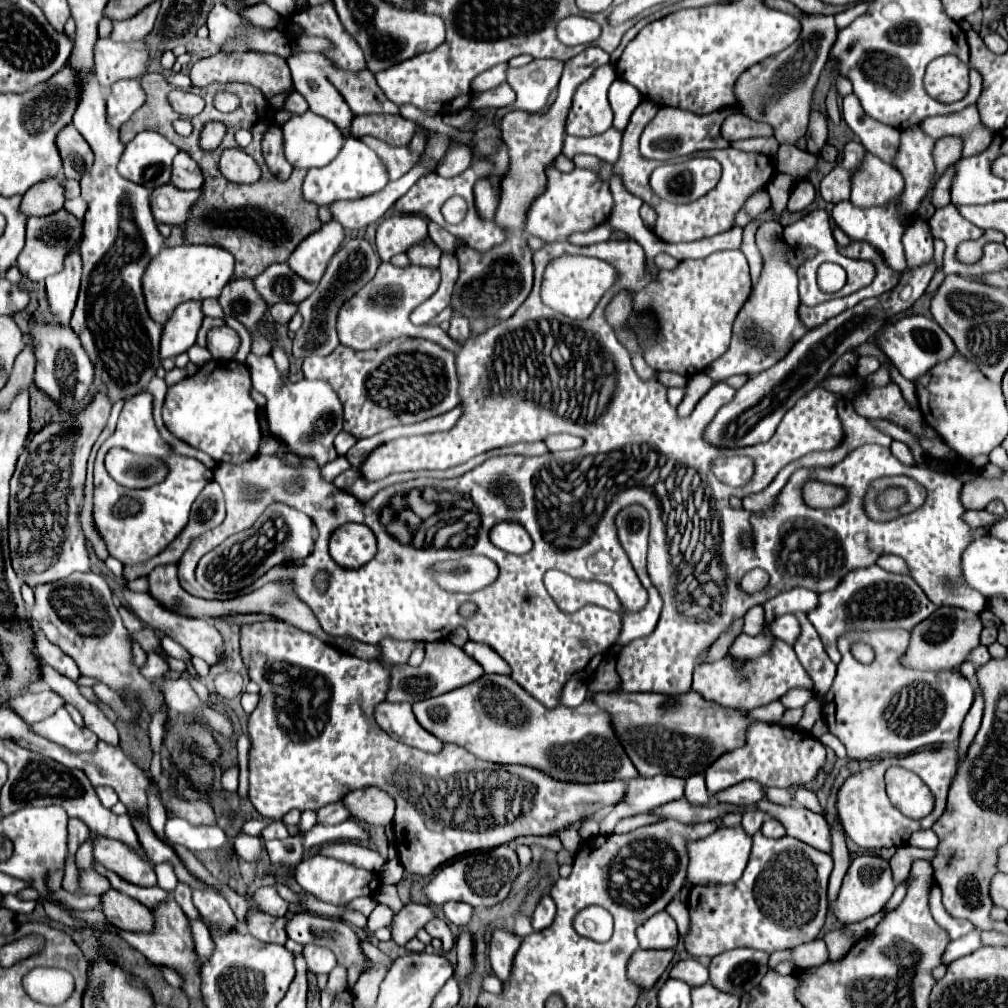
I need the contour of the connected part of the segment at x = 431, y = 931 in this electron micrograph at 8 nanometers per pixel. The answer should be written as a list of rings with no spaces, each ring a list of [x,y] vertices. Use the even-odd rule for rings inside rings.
[[[432,919],[424,929],[426,929],[426,933],[428,933],[430,937],[436,937],[436,939],[442,941],[444,951],[450,951],[450,949],[454,947],[456,941],[454,941],[454,935],[452,935],[450,927],[446,925],[446,921],[442,921],[442,919]]]

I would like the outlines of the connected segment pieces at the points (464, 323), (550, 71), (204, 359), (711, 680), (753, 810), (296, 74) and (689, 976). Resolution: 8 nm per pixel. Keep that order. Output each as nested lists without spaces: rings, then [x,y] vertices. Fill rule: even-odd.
[[[454,313],[452,319],[450,319],[448,335],[450,335],[452,339],[456,339],[458,343],[464,343],[464,341],[470,337],[470,321],[468,321],[468,317]]]
[[[534,59],[520,69],[508,69],[506,83],[516,91],[517,100],[510,106],[498,108],[493,124],[500,130],[501,119],[512,110],[523,109],[542,113],[550,93],[558,87],[564,63],[558,59]]]
[[[198,345],[190,347],[190,351],[188,351],[188,357],[190,357],[190,361],[192,361],[196,367],[202,367],[204,363],[208,363],[208,361],[212,359],[212,355],[208,353],[208,349],[204,349],[204,347],[198,347]]]
[[[774,639],[774,647],[770,647],[764,655],[744,659],[742,663],[736,663],[728,657],[714,663],[702,663],[694,669],[692,681],[692,689],[698,691],[704,699],[738,709],[756,709],[760,705],[778,701],[788,693],[790,687],[806,687],[808,691],[812,691],[814,683],[806,669],[802,669],[802,663],[798,661],[794,649],[780,639]]]
[[[748,807],[746,811],[744,811],[744,817],[742,817],[742,827],[744,827],[744,831],[748,833],[748,835],[754,835],[760,827],[762,827],[762,823],[764,823],[764,811],[760,811],[758,807]]]
[[[292,51],[292,55],[288,57],[288,67],[290,67],[290,71],[292,71],[294,89],[300,91],[300,93],[306,97],[306,101],[310,103],[310,109],[312,109],[314,113],[320,113],[320,115],[324,115],[326,119],[330,119],[342,133],[348,135],[351,121],[355,115],[350,111],[348,103],[344,101],[342,93],[328,80],[328,73],[332,71],[328,59],[324,59],[320,53]],[[328,87],[332,87],[332,95],[328,95]]]
[[[696,959],[678,961],[678,963],[672,967],[670,977],[686,981],[690,987],[698,987],[698,985],[704,985],[704,983],[708,981],[708,967],[704,967],[704,965],[702,965],[700,961],[696,961]]]

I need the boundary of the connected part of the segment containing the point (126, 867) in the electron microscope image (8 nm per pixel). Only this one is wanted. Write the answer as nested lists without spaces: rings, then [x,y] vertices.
[[[98,837],[94,841],[94,859],[104,867],[108,867],[110,871],[118,873],[128,883],[144,885],[144,887],[158,885],[152,863],[146,861],[140,853],[132,851],[132,847],[116,839]]]

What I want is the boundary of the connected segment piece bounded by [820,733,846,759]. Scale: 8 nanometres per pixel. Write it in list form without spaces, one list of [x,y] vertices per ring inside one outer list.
[[[826,733],[826,735],[820,737],[820,741],[822,741],[826,747],[830,747],[830,749],[838,755],[838,759],[846,759],[846,747],[842,745],[842,741],[840,741],[836,735]]]

